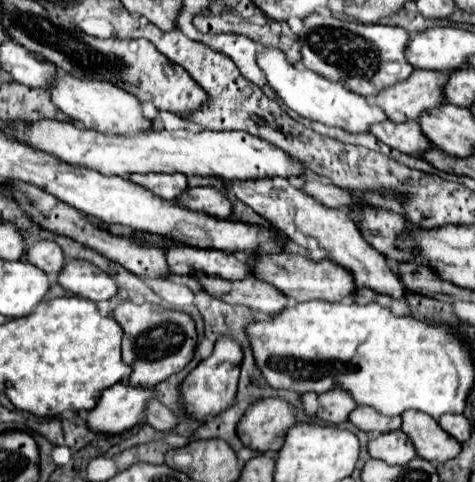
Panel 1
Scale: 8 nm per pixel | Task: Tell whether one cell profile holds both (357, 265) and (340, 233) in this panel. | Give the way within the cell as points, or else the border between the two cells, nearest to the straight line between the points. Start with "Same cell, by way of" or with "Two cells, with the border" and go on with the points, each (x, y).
Same cell, by way of (345, 257)

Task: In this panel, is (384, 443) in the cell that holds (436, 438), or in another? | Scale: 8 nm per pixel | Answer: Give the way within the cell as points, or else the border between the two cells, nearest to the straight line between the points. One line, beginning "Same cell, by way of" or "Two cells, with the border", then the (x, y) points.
Two cells, with the border (401, 429), (404, 432), (404, 435), (407, 435), (407, 438), (411, 441), (411, 444), (413, 444), (413, 446), (415, 447), (415, 452), (417, 456)

